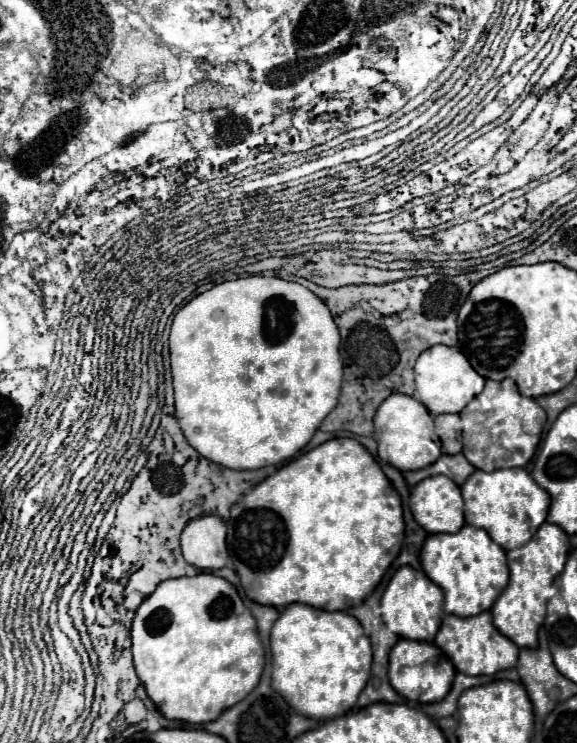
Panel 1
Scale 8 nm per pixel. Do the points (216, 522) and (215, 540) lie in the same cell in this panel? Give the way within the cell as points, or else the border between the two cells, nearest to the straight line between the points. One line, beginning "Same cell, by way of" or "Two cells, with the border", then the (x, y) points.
Same cell, by way of (216, 531)

